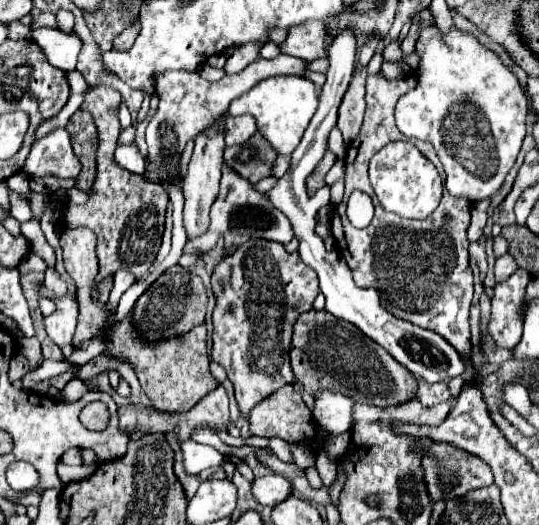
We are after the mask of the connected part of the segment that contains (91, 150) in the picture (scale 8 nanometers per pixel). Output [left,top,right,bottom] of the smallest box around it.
[67,110,97,190]

